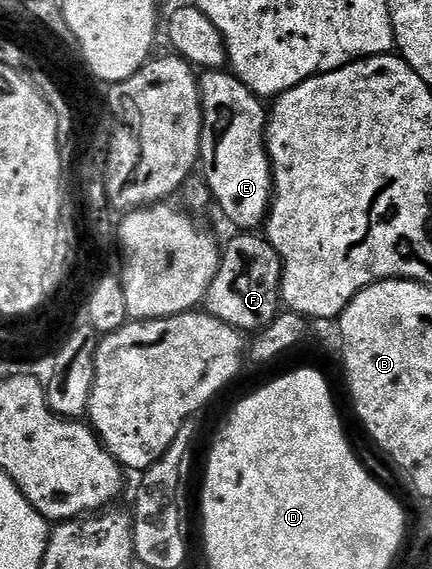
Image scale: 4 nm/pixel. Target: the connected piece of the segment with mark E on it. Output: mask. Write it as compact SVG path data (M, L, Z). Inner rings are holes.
M204 70L198 76L200 82L200 101L202 102L202 110L204 111L204 125L202 126L202 138L200 139L200 163L202 169L202 178L208 183L208 188L212 192L212 198L215 207L220 207L224 211L224 216L232 224L237 224L240 230L256 230L256 228L265 223L268 209L272 207L272 163L268 157L268 141L266 133L268 131L268 112L266 104L261 97L258 97L249 90L237 76L233 76L228 70Z

